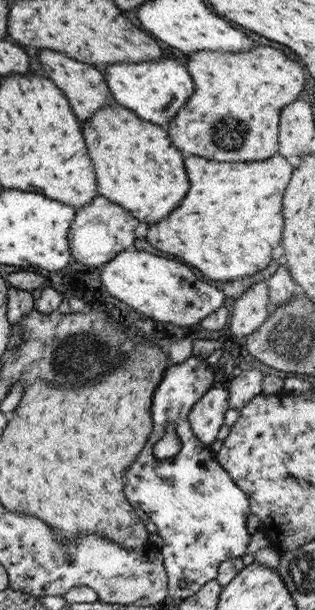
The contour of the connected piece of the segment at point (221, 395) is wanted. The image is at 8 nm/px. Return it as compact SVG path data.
M212 386L194 403L186 419L198 442L209 446L216 440L218 428L223 424L224 413L229 409L228 399L227 388Z

